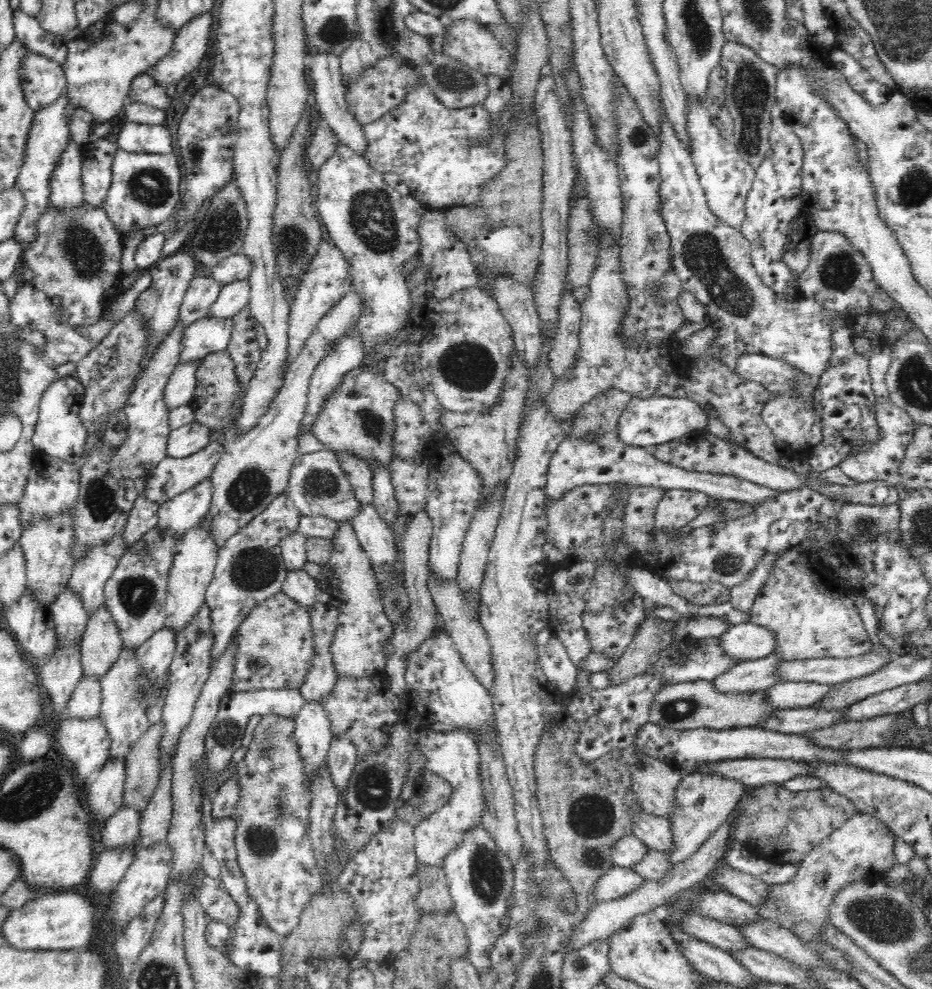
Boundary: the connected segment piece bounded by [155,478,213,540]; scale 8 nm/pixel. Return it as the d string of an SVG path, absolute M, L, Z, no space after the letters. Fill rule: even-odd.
M208 479L164 502L158 509L158 522L155 528L160 532L169 532L178 540L201 522L210 508L213 493L212 483Z

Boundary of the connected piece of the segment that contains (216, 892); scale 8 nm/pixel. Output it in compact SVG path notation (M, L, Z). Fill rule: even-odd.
M205 875L201 878L199 902L207 916L216 922L224 922L229 928L234 928L240 918L240 908L232 895L223 888L219 878Z

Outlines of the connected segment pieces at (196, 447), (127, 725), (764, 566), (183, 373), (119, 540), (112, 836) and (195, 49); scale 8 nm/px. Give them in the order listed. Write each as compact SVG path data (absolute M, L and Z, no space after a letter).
M198 421L170 431L167 440L167 456L182 458L202 450L210 442L211 429Z
M124 649L119 660L101 678L101 714L104 726L110 737L110 759L127 759L134 743L150 728L146 718L148 696L152 694L150 679L146 671L136 661L136 650Z
M766 552L766 554L762 556L762 560L756 564L754 572L752 572L750 576L746 576L744 582L740 582L738 586L731 588L729 601L733 603L734 608L737 608L740 612L748 612L748 610L750 610L758 590L760 590L762 585L767 581L775 560L782 553L783 552Z
M201 360L178 364L175 371L168 377L163 399L168 410L191 403L196 388L196 371Z
M120 532L108 540L108 544L88 550L84 558L76 562L67 588L82 599L89 618L105 604L106 581L113 575L118 561L128 549Z
M123 806L106 820L102 830L102 846L105 849L132 848L139 840L141 813L131 806Z
M212 13L192 18L176 33L170 52L156 64L145 70L160 86L174 89L178 82L194 70L208 50L212 30Z

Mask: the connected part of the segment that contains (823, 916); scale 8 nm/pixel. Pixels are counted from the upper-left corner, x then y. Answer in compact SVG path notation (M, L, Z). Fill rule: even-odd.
M856 813L840 828L836 828L820 844L814 846L798 863L799 869L791 881L771 884L766 904L757 906L757 913L764 919L778 923L793 932L806 946L813 948L819 957L840 972L850 972L850 961L840 949L824 943L822 932L830 923L829 911L834 898L846 884L855 880L885 881L886 871L898 863L894 856L894 832L878 817Z

